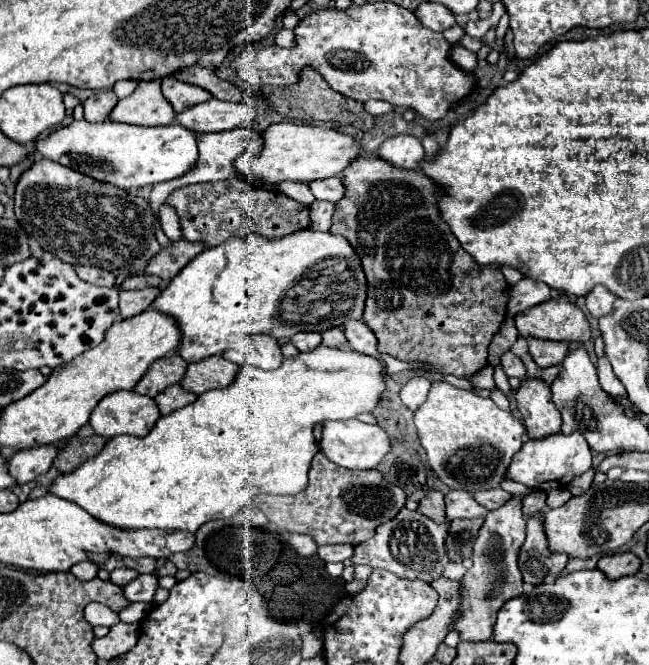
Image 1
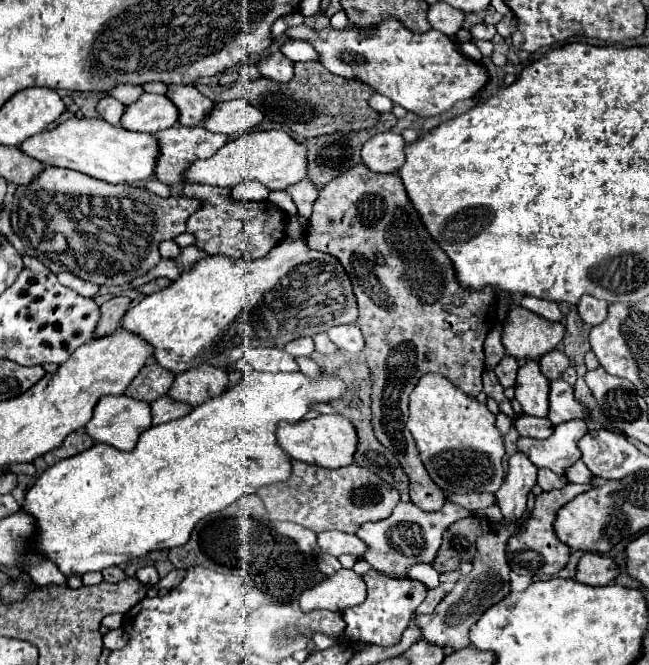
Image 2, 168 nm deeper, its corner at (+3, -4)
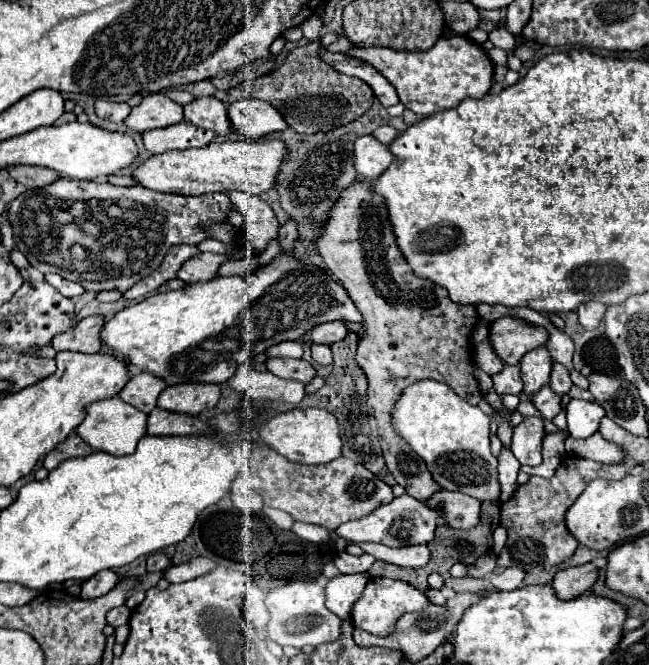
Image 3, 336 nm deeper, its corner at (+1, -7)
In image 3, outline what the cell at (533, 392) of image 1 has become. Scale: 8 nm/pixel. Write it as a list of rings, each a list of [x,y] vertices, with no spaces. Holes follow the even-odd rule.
[[[546,346],[534,348],[534,352],[526,352],[520,360],[522,380],[524,380],[524,392],[530,394],[542,386],[548,384],[550,372],[552,372],[552,356]]]

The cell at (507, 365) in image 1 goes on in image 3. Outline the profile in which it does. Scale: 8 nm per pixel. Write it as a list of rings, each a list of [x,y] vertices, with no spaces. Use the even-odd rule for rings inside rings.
[[[504,366],[504,370],[496,374],[492,380],[494,380],[494,390],[498,394],[520,394],[524,388],[520,378],[520,366]]]

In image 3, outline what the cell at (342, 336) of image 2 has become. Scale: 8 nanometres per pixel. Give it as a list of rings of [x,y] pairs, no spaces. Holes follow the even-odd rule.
[[[324,322],[314,326],[306,336],[310,338],[310,342],[314,344],[332,344],[338,342],[346,336],[346,326],[342,322]]]

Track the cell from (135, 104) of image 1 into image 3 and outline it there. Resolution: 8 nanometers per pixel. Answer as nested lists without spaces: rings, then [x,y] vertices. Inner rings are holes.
[[[148,94],[144,100],[132,108],[124,124],[134,132],[146,132],[154,128],[164,128],[184,120],[182,106],[172,102],[164,94]]]

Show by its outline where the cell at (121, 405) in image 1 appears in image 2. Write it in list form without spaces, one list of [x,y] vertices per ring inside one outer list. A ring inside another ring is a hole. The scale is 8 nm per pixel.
[[[106,395],[106,397],[100,397],[100,401],[96,403],[94,417],[86,425],[86,433],[96,443],[106,443],[120,451],[130,451],[136,447],[138,437],[148,427],[152,427],[152,415],[150,415],[150,405],[146,401],[138,401],[128,395]]]

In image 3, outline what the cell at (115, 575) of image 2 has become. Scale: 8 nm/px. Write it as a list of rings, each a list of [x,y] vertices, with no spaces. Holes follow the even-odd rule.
[[[106,570],[106,572],[96,572],[92,578],[88,578],[86,582],[82,582],[82,590],[80,596],[82,598],[98,598],[102,594],[108,594],[116,584],[118,584],[118,574],[114,570]]]

